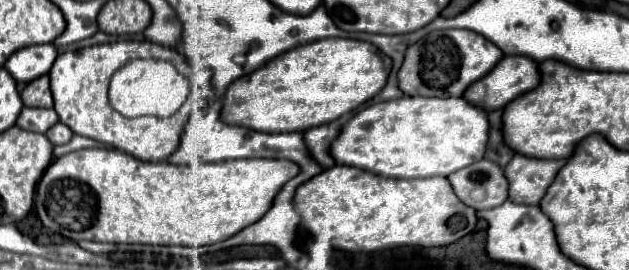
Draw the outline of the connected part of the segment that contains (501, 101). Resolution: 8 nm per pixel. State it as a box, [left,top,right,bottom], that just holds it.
[463,56,539,112]

